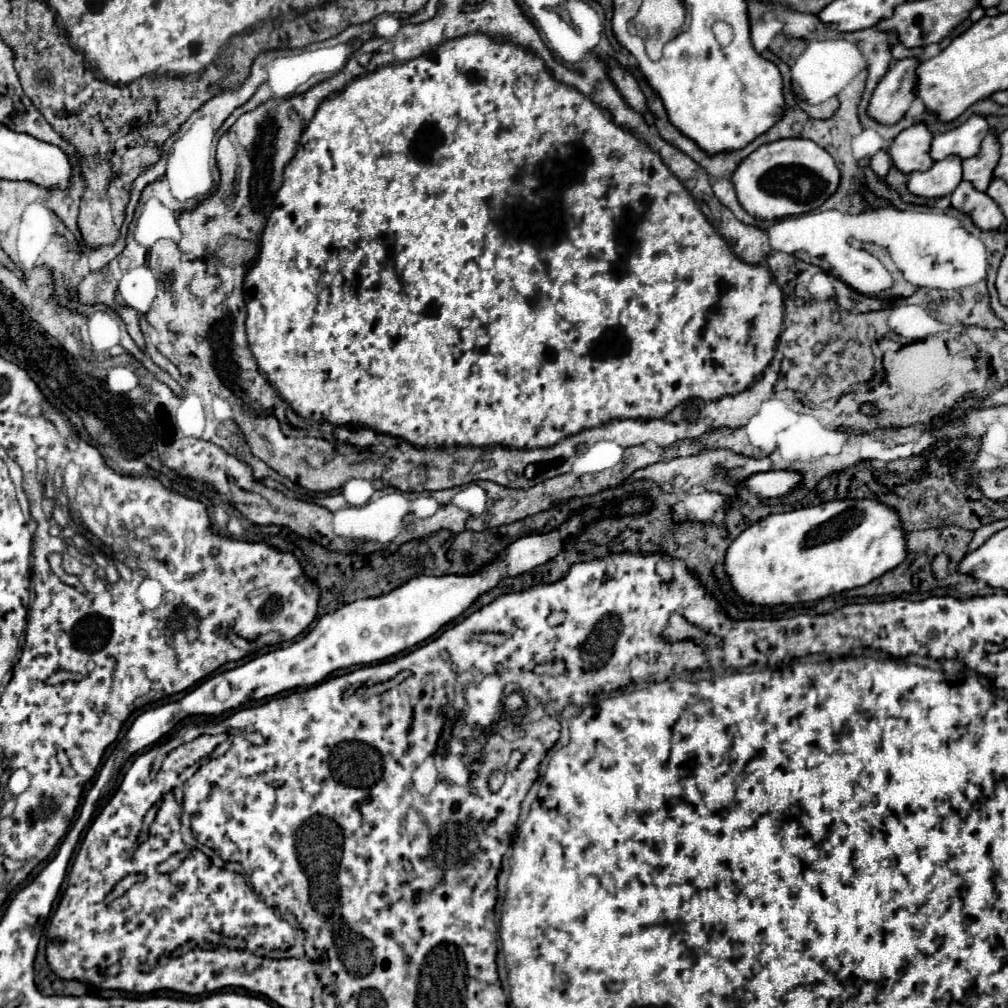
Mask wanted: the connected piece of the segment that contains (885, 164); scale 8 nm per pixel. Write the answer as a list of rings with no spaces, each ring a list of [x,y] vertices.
[[[879,150],[879,152],[871,158],[869,166],[871,166],[871,170],[873,170],[881,180],[885,180],[885,176],[887,176],[887,172],[889,172],[889,168],[891,168],[891,160],[889,160],[889,156],[887,156],[885,150]]]

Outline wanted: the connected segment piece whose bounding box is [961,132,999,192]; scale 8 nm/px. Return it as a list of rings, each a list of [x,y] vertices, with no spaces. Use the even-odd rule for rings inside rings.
[[[991,132],[983,140],[981,150],[973,158],[967,158],[967,160],[961,162],[961,166],[963,166],[963,180],[971,182],[979,192],[985,192],[987,184],[993,180],[991,172],[993,172],[997,160],[999,160],[999,144],[997,144],[995,134]]]

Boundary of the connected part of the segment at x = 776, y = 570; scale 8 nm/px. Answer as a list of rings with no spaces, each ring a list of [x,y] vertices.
[[[833,500],[819,506],[771,514],[743,530],[725,554],[725,574],[731,588],[747,604],[779,606],[821,600],[843,590],[859,588],[883,576],[905,560],[905,534],[891,508],[875,500]]]

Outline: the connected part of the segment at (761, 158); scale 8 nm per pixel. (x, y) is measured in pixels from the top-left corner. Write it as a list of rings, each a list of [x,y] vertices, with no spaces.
[[[785,138],[757,148],[749,154],[733,176],[741,206],[761,220],[799,216],[819,208],[839,184],[839,170],[833,158],[807,138]]]

